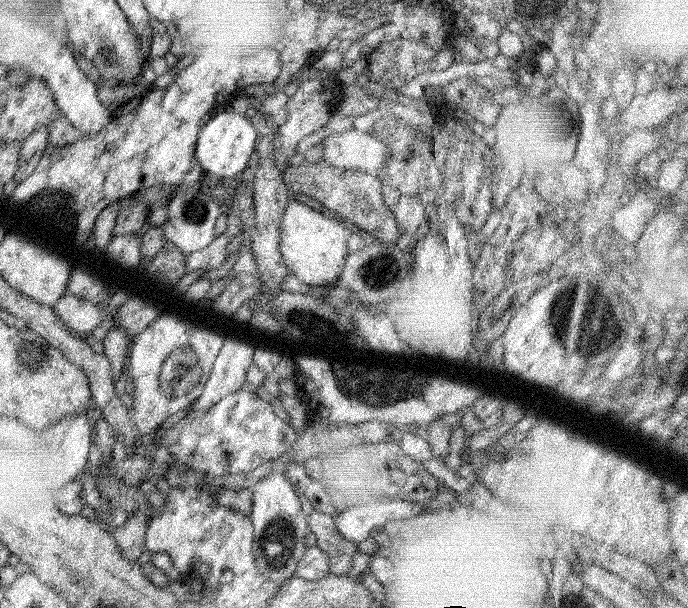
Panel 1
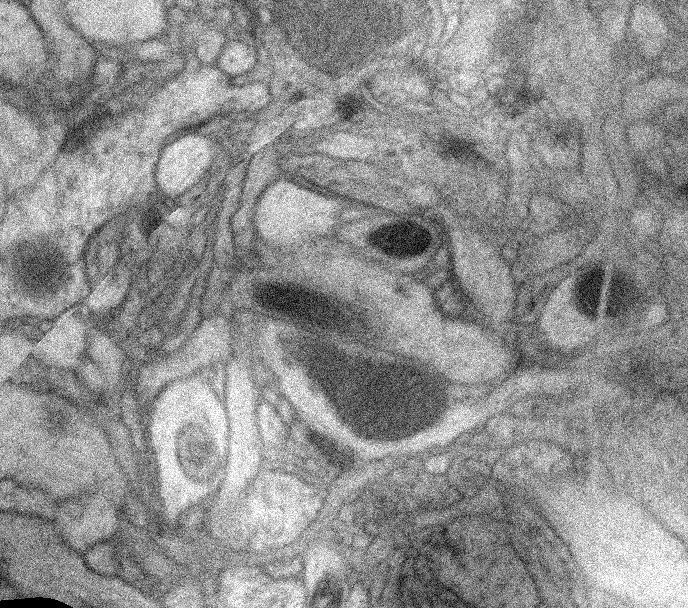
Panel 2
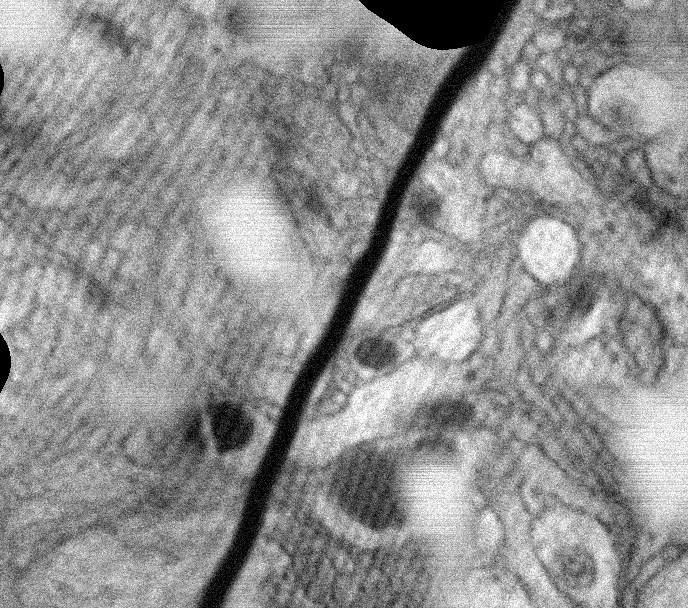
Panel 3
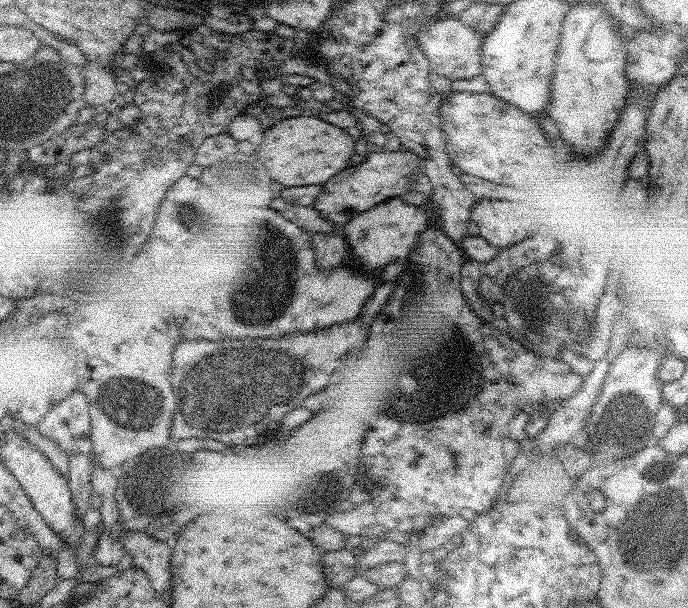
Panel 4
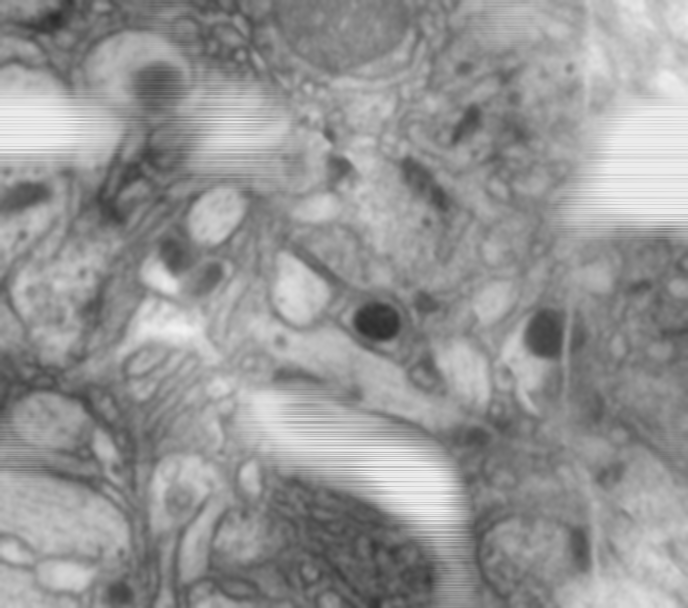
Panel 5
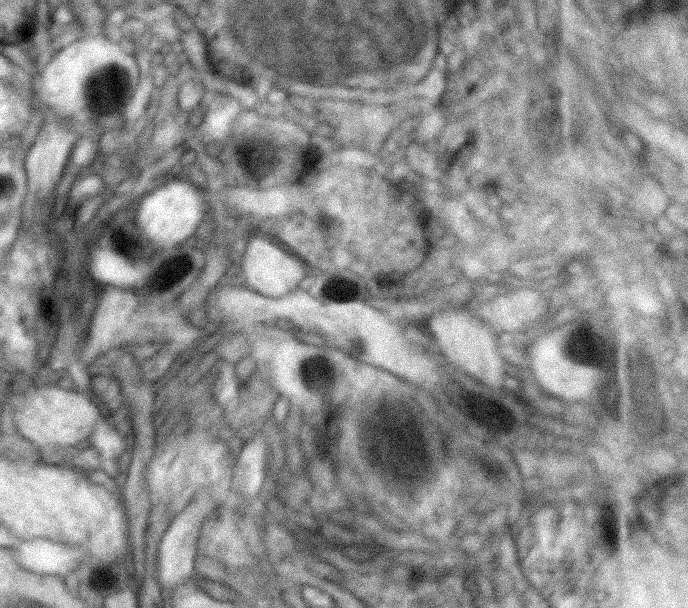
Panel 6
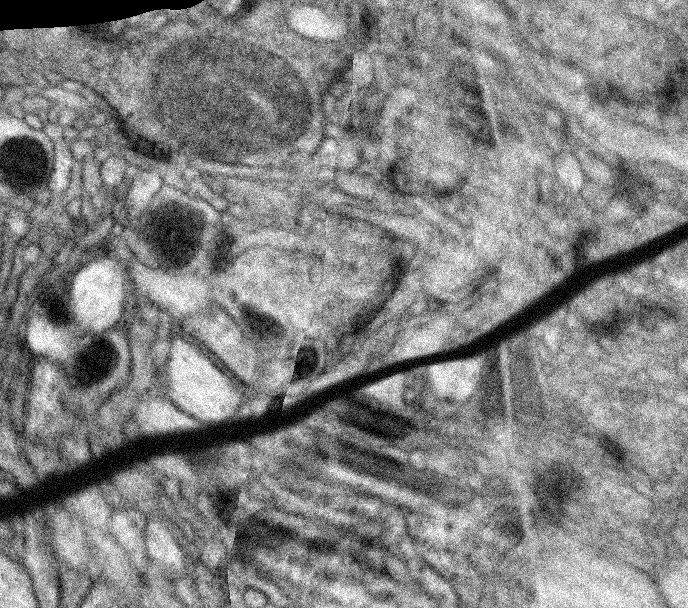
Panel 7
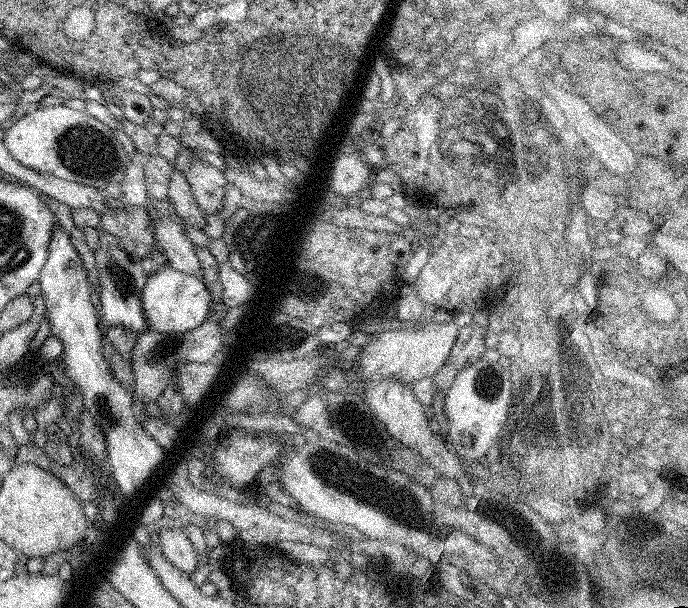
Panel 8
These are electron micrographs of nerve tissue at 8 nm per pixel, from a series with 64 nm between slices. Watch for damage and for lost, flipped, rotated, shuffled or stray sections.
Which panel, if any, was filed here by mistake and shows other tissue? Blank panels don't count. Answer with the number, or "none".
4

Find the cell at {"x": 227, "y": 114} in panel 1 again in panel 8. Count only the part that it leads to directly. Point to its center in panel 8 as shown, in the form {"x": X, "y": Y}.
{"x": 177, "y": 302}

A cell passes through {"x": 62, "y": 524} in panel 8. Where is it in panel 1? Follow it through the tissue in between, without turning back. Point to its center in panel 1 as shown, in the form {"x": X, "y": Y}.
{"x": 40, "y": 270}

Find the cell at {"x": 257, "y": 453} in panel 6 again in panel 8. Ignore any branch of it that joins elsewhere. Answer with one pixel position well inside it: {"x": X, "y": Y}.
{"x": 177, "y": 549}

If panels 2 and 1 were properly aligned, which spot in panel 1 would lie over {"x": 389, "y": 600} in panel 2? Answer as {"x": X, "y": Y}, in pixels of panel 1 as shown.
{"x": 354, "y": 585}

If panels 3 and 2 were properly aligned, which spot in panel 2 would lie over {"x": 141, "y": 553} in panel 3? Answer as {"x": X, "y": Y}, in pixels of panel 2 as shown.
{"x": 639, "y": 427}

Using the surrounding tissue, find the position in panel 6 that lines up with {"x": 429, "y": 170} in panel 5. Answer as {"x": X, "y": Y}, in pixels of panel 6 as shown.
{"x": 422, "y": 193}

